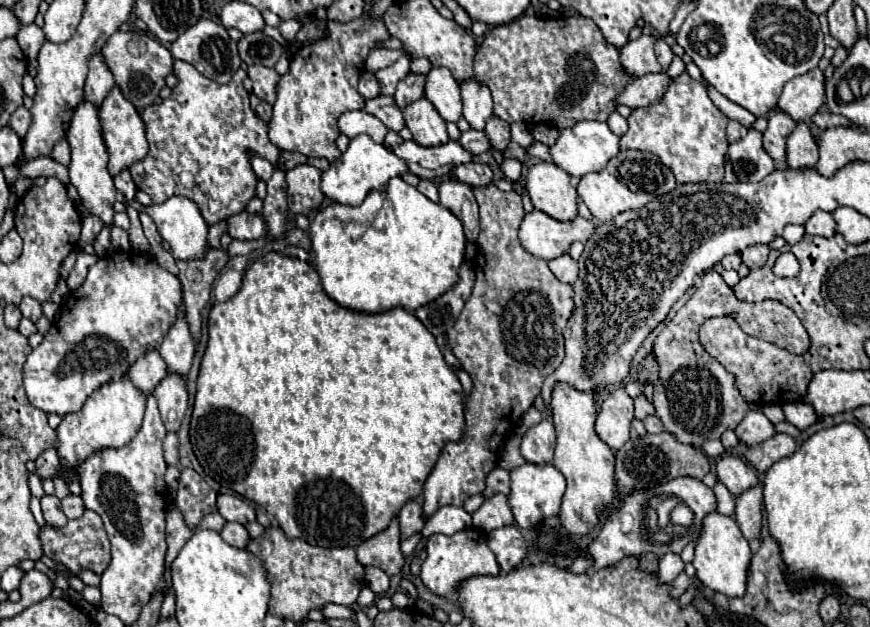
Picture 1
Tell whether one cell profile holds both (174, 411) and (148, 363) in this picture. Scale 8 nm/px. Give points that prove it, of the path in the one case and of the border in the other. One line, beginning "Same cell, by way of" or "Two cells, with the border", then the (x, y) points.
Two cells, with the border (152, 395), (155, 386), (157, 386), (157, 384), (159, 384), (159, 382), (166, 376), (166, 373), (168, 371)

